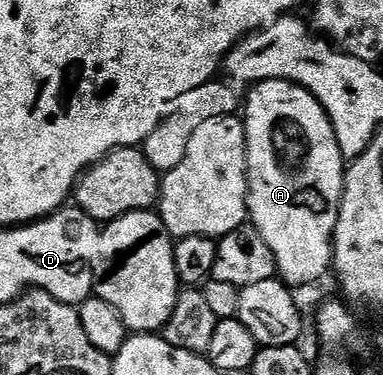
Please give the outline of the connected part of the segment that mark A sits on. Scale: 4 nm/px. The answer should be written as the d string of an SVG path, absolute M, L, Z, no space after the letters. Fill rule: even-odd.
M260 81L248 93L251 94L248 97L246 94L245 108L242 110L241 116L245 127L245 135L247 136L247 211L249 221L261 235L261 239L265 239L265 243L269 243L269 251L273 251L275 256L275 267L278 276L291 287L311 285L314 281L321 280L326 273L328 276L333 265L333 242L339 204L343 198L345 158L341 147L337 143L337 135L333 131L333 123L329 119L329 115L321 107L319 100L308 89L302 89L300 85L294 85L291 81Z

